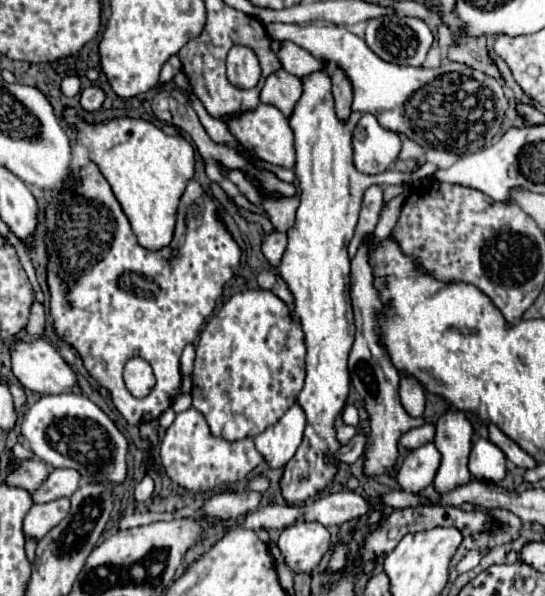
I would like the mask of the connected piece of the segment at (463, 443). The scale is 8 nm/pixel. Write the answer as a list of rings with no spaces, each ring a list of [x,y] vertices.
[[[449,408],[437,420],[435,428],[435,446],[443,456],[435,476],[435,488],[439,494],[445,494],[447,490],[453,490],[455,486],[467,484],[471,480],[467,458],[471,450],[473,426],[465,412]]]

